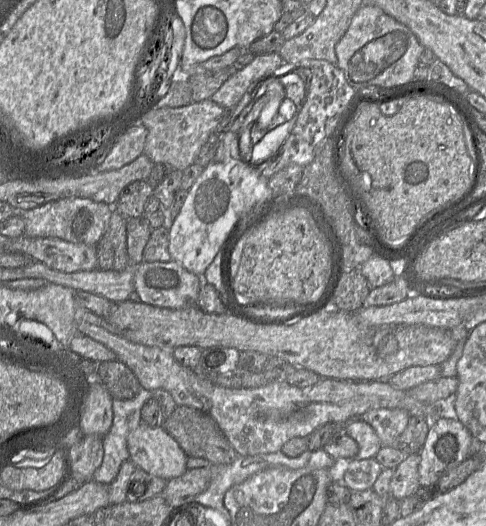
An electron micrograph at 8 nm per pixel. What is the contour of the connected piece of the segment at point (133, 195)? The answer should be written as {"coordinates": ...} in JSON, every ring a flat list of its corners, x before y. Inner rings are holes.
{"coordinates":[[137,180,126,186,113,207,125,218,143,215,148,199,153,195,153,187,145,180]]}

